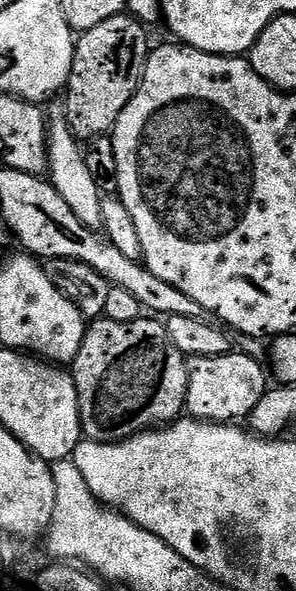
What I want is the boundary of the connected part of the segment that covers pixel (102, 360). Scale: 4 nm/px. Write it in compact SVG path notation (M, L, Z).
M104 317L92 320L86 326L83 345L79 345L79 353L73 358L71 374L79 401L82 436L96 443L121 443L133 435L164 427L182 418L186 410L187 357L175 349L164 322L157 317L142 317L126 323Z

